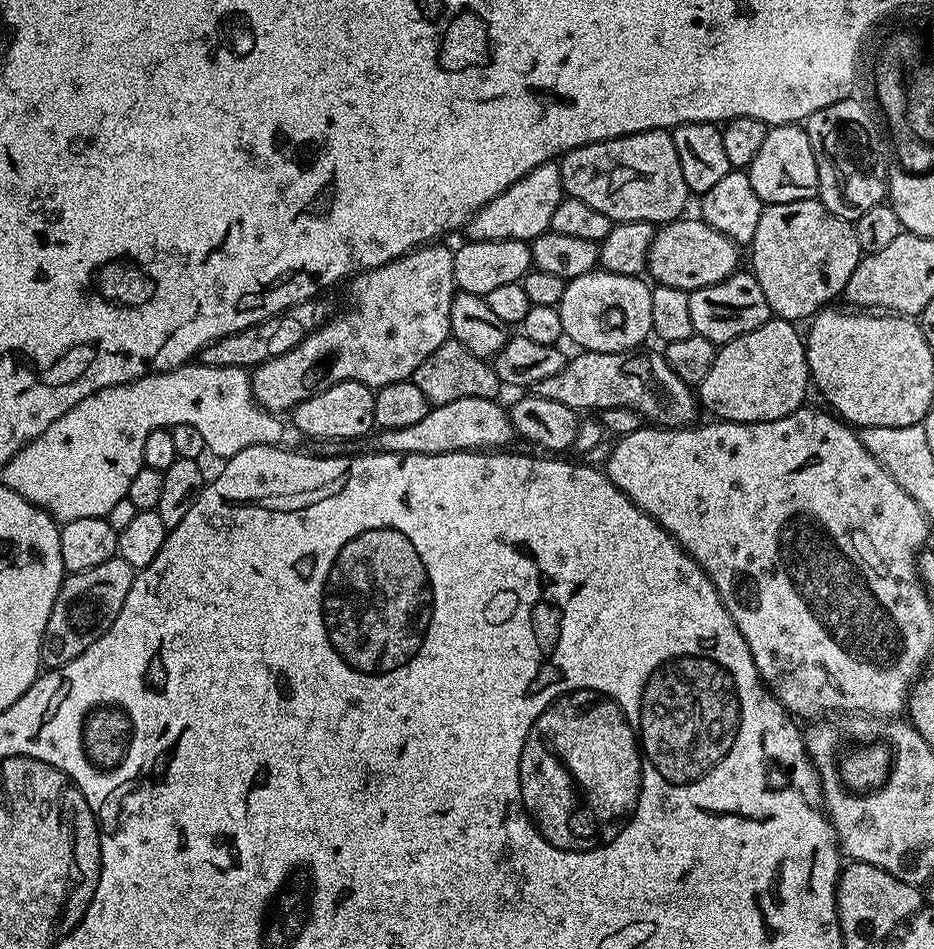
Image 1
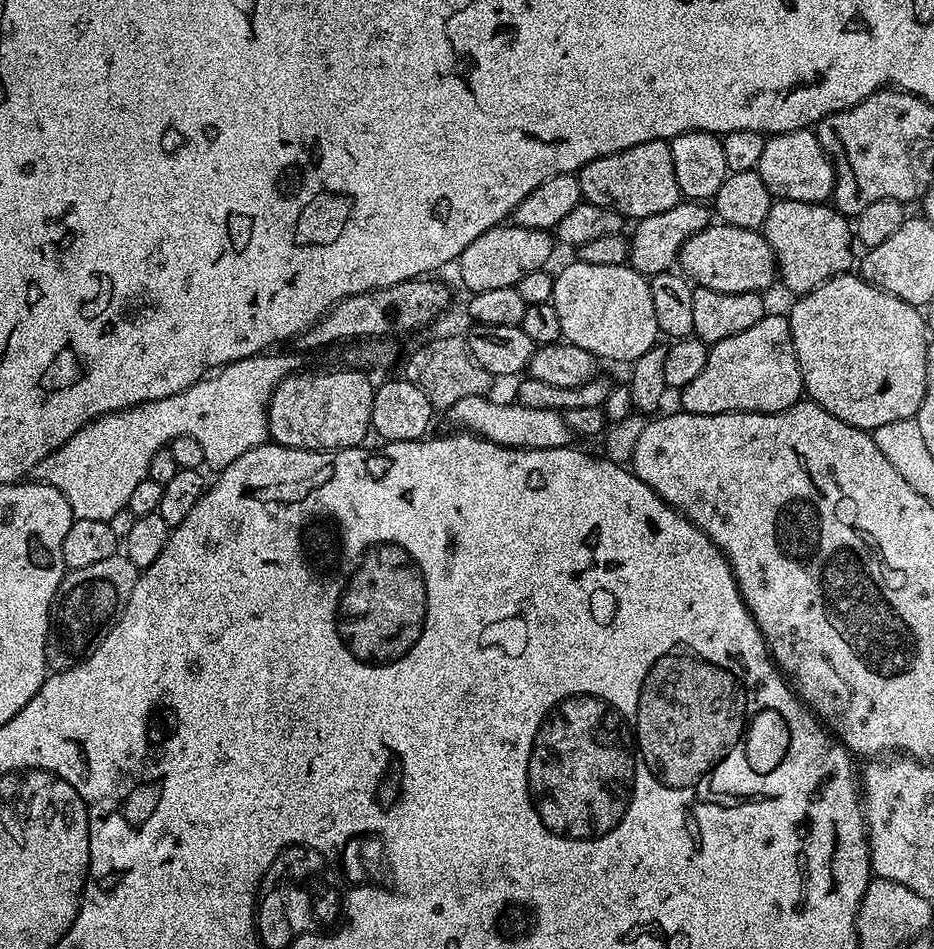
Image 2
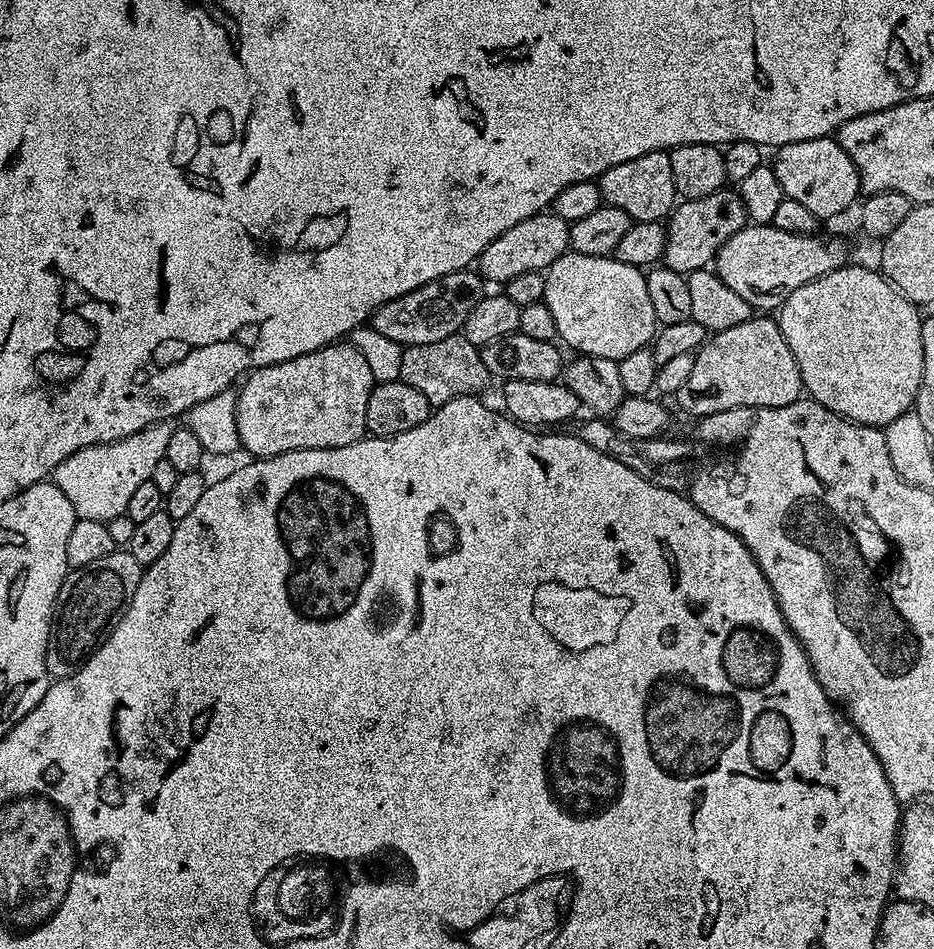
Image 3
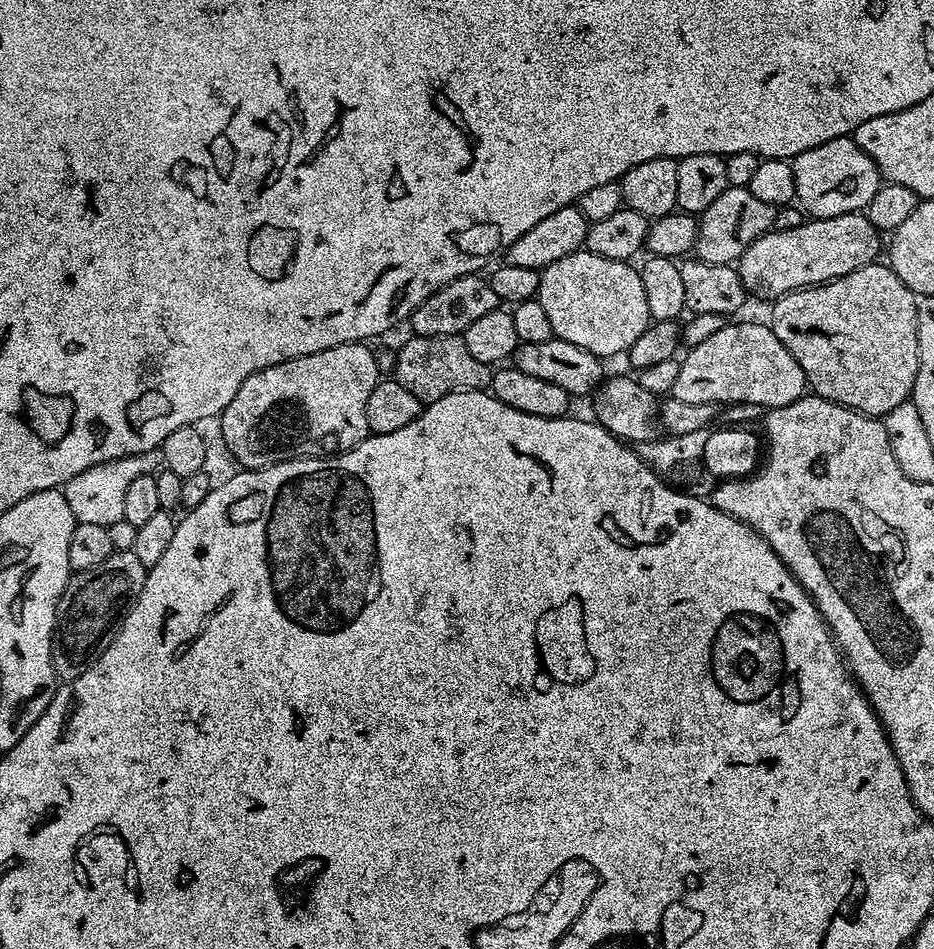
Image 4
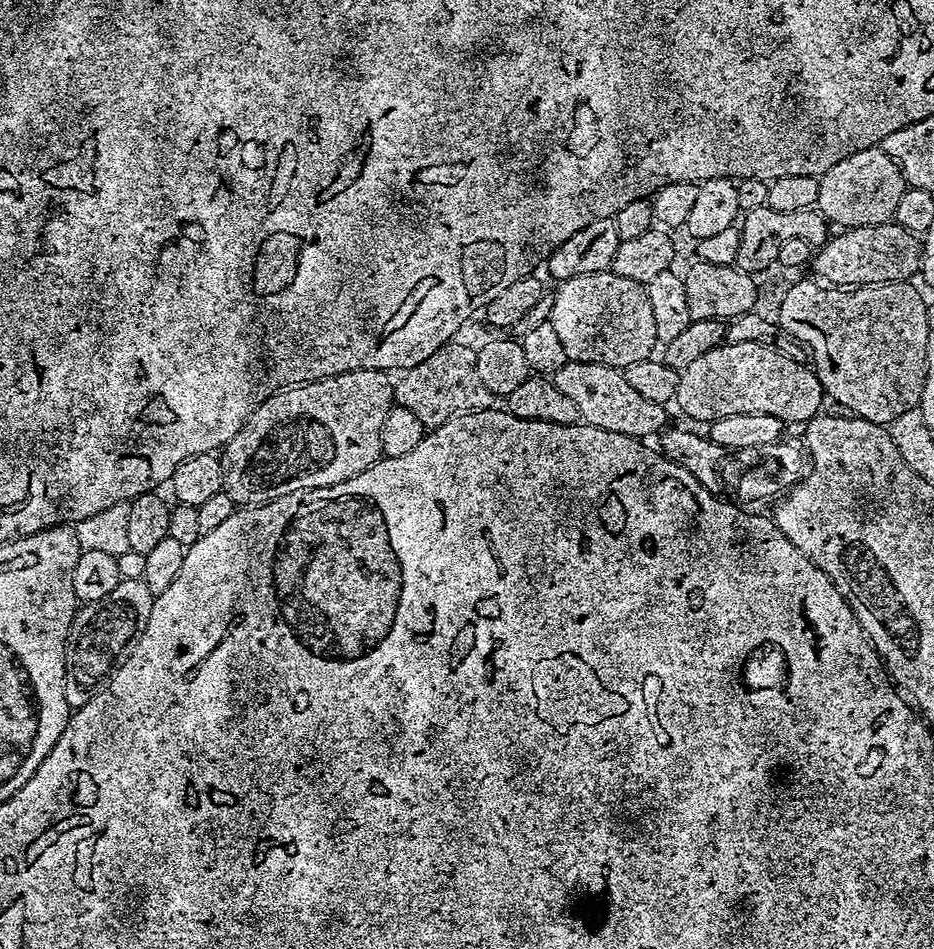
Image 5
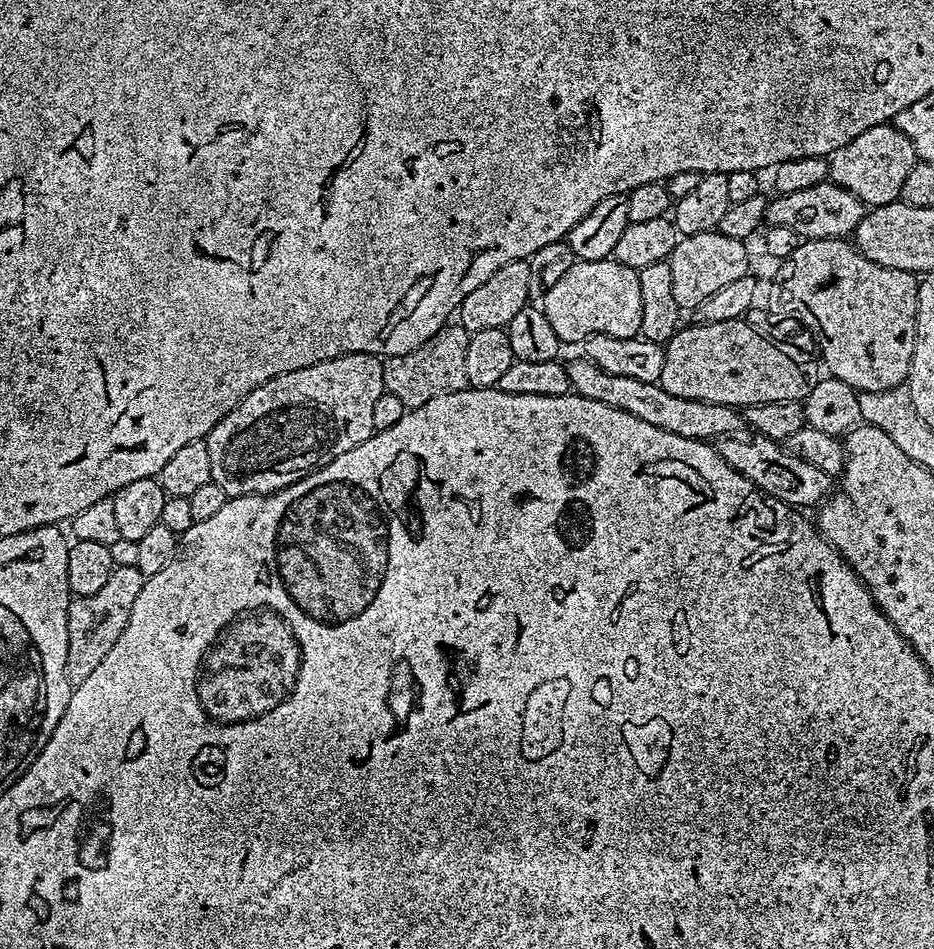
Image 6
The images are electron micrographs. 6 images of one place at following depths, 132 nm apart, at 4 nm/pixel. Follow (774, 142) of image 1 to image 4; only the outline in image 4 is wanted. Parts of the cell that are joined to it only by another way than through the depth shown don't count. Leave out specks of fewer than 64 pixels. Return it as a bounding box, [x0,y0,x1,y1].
[790,135,882,220]

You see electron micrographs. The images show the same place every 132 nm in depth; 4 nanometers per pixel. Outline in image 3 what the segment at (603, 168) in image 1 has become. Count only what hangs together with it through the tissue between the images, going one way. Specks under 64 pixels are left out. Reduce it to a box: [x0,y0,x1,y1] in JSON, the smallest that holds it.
[599,151,678,222]

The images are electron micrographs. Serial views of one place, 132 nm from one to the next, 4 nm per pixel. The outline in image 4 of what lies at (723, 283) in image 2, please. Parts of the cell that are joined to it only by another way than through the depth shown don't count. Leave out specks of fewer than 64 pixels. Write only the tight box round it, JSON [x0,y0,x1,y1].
[738,212,881,302]

